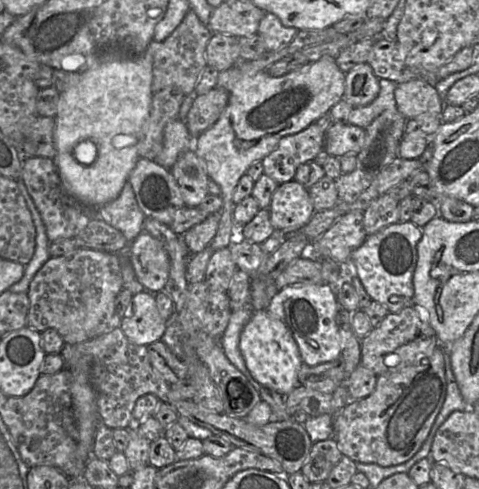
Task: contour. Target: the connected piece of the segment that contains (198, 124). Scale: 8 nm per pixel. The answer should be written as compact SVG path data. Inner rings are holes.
M218 86L197 95L185 118L189 133L192 136L198 136L210 128L219 119L228 101L228 90Z

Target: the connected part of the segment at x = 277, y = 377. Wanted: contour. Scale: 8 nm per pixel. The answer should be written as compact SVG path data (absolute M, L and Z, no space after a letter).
M266 310L255 311L240 335L239 349L253 378L263 387L283 396L300 386L298 373L303 362L299 348L284 322L273 318Z

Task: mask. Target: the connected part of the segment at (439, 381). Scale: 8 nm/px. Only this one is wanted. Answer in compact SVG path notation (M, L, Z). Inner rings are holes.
M440 343L433 352L419 362L400 370L377 376L375 390L368 397L350 401L333 419L333 438L344 456L354 462L374 463L382 467L405 463L412 458L426 440L441 410L446 394L444 346Z

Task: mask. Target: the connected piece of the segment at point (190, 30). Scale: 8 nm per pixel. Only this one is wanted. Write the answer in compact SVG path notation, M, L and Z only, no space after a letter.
M190 9L170 36L161 42L150 42L146 52L153 58L153 94L168 86L180 88L185 96L195 93L197 82L207 66L206 47L212 34L208 25L204 25Z

